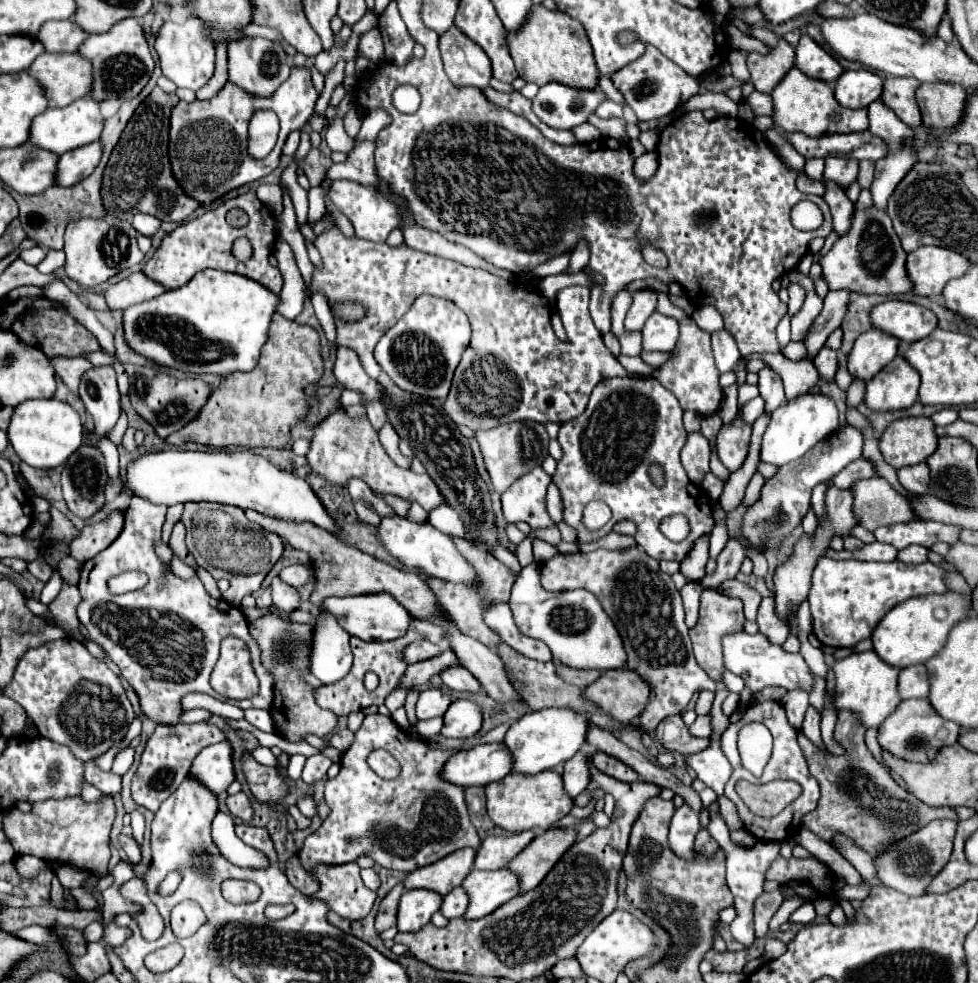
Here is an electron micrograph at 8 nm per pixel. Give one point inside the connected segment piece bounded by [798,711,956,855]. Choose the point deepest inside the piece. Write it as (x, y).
(858, 798)

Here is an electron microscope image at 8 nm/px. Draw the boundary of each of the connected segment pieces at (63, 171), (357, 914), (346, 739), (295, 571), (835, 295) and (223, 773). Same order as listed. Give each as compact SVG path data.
M100 141L64 153L58 159L58 171L54 177L56 185L58 187L72 187L78 181L86 179L94 171L94 167L98 165L100 157L102 157Z
M356 863L314 867L314 875L322 883L316 897L326 899L332 911L346 919L362 919L370 913L376 893L364 887L360 879L360 867Z
M344 729L344 731L336 731L334 733L334 739L330 739L330 745L334 745L338 751L346 751L346 747L350 747L354 741L354 733L350 729Z
M294 563L280 571L280 579L298 589L304 587L310 579L314 579L314 571L310 571L310 563Z
M828 291L828 295L824 297L822 311L810 325L808 335L804 337L806 359L814 359L814 355L824 347L828 335L836 327L840 327L848 305L848 295L850 291Z
M226 741L210 745L202 749L202 753L194 759L188 777L200 781L214 795L226 791L226 787L234 781L232 771L232 751Z

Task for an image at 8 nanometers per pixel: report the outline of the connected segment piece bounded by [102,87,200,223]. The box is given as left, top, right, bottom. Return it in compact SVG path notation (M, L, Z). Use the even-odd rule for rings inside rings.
M160 87L144 99L134 111L126 131L122 131L116 149L104 169L102 179L102 203L106 207L106 217L114 221L130 221L132 215L148 213L160 221L184 223L200 203L186 197L170 171L168 161L168 127L170 111L180 99L172 93L164 93Z

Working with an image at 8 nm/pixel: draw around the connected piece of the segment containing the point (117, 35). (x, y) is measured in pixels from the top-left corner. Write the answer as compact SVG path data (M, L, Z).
M122 19L118 21L110 31L88 35L86 41L80 45L78 53L92 63L92 91L90 97L96 101L104 99L132 99L136 97L144 85L148 83L154 59L150 55L144 31L138 23L138 19Z

